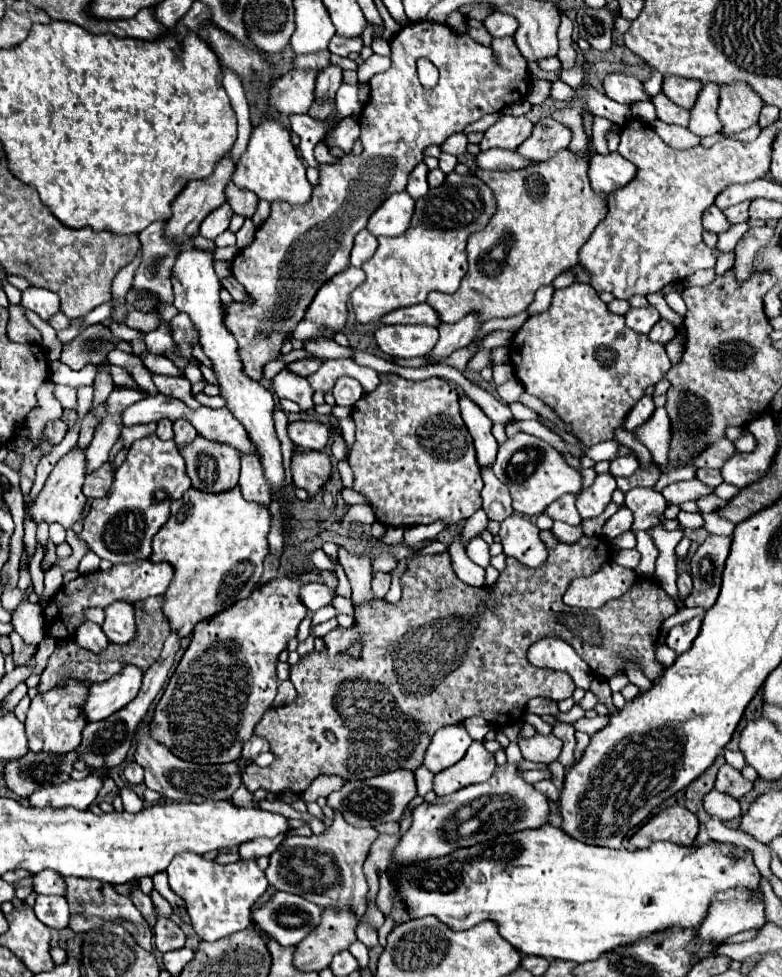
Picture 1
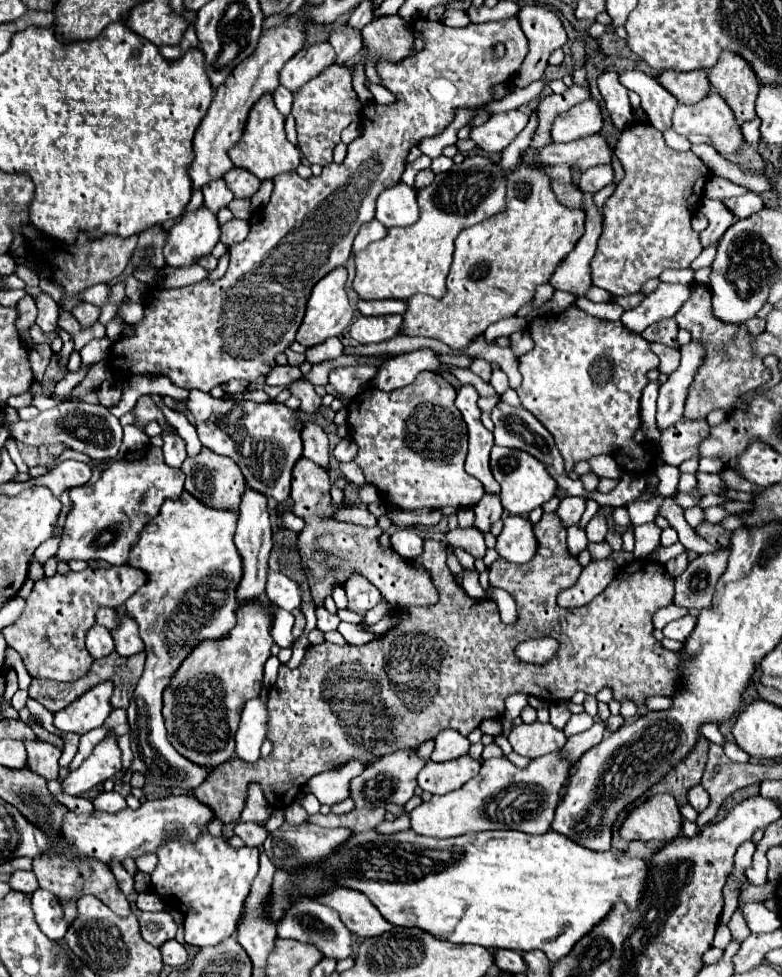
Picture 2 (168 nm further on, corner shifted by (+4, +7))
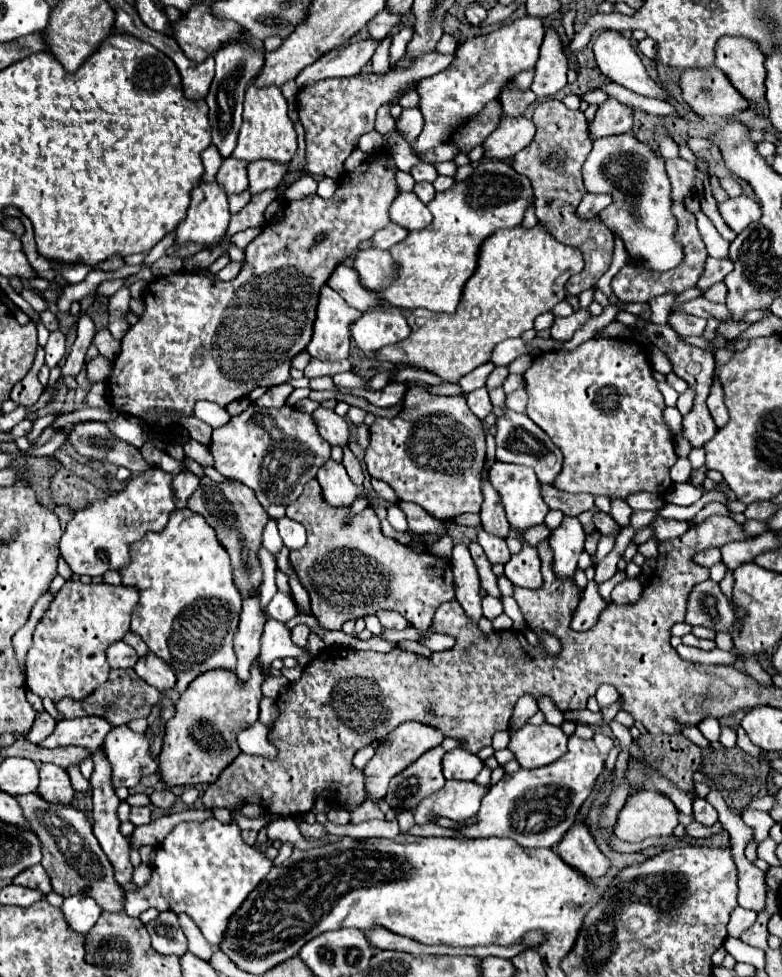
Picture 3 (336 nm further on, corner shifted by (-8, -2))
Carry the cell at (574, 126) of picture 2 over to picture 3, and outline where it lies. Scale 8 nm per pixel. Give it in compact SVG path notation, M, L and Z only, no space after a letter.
M610 96L604 104L598 106L596 118L590 124L590 138L596 140L602 136L624 134L632 130L632 124L634 124L634 108Z

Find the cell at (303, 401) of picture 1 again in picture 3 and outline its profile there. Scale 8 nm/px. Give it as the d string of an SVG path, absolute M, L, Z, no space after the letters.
M316 408L314 410L314 420L320 426L320 434L322 438L330 444L330 446L340 446L342 450L350 446L350 428L348 422L338 416L334 410L328 408Z

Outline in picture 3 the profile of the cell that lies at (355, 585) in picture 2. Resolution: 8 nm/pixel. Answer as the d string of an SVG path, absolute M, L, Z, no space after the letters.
M380 610L380 614L376 614L378 620L382 622L384 628L394 628L394 630L404 630L408 626L408 622L396 614L396 612L388 612L388 610Z

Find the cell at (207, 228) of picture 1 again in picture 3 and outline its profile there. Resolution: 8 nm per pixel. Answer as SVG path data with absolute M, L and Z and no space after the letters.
M226 158L216 174L216 180L224 186L226 194L240 194L242 190L248 188L248 174L246 174L246 166L242 160L236 158Z

